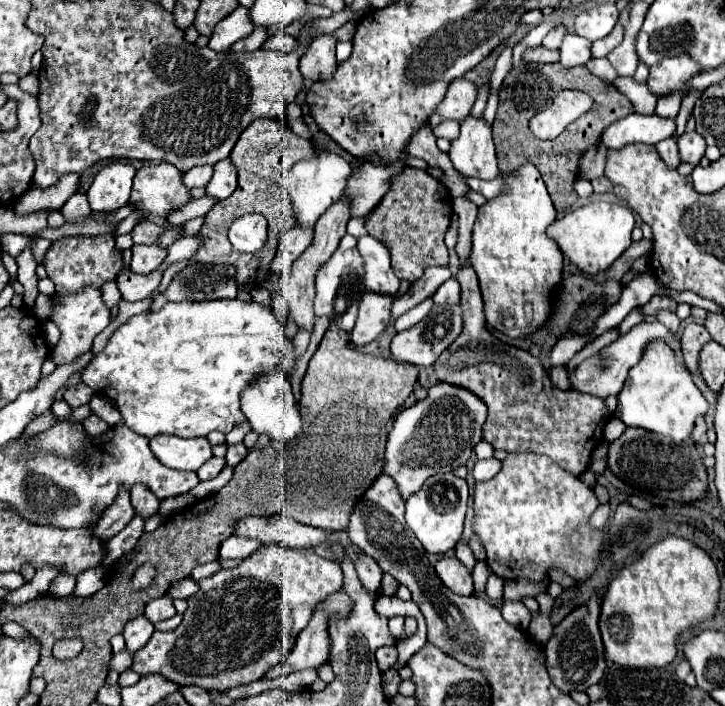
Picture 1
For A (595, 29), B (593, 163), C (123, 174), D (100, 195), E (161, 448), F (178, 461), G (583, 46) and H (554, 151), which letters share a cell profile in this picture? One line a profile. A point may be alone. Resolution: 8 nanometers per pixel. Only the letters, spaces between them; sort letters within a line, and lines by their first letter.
A
B
C D
E F
G
H

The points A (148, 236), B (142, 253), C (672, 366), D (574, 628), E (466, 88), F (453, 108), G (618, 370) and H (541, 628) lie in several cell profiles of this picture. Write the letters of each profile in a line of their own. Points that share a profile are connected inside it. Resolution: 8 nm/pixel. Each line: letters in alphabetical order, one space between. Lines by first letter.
A
B
C
D
E F
G
H

